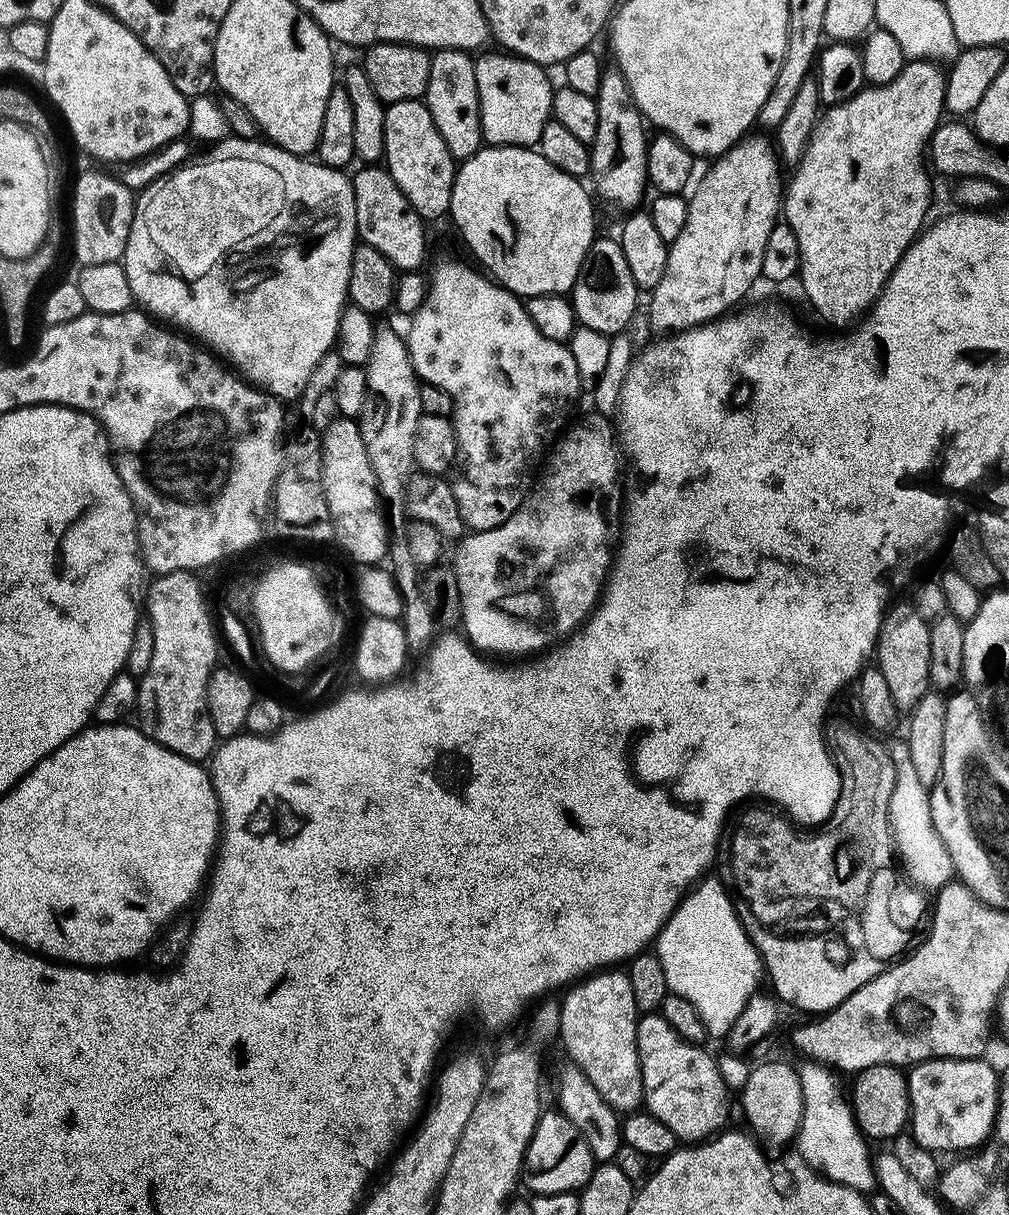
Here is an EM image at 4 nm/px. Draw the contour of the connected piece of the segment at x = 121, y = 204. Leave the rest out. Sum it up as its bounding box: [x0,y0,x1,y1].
[72,172,137,258]

